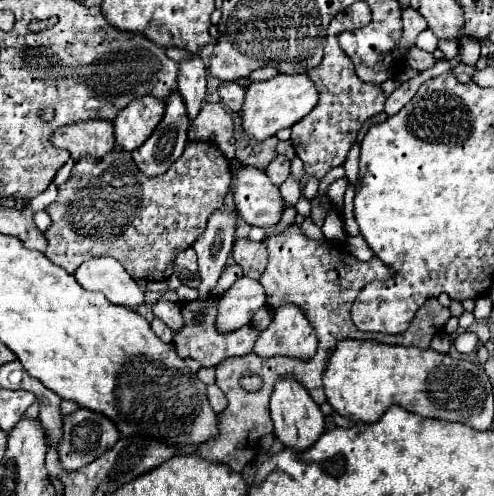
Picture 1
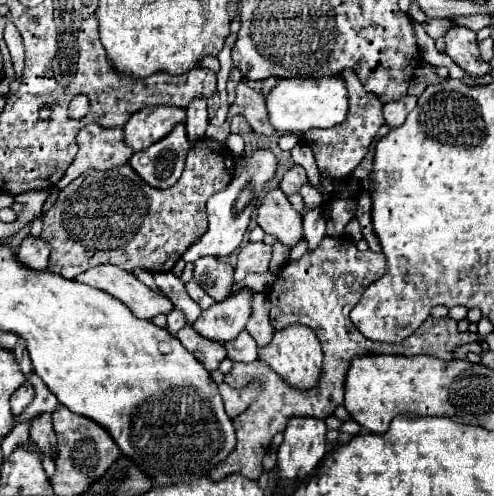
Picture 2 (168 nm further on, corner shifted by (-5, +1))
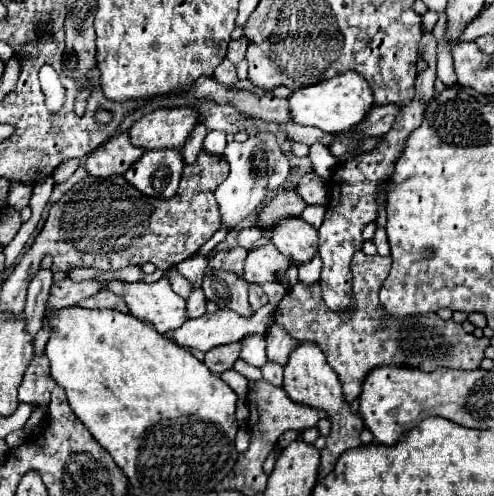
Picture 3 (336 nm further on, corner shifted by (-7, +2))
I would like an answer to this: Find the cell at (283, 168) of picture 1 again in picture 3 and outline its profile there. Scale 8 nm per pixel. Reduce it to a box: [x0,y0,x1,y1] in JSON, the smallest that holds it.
[297,173,329,205]

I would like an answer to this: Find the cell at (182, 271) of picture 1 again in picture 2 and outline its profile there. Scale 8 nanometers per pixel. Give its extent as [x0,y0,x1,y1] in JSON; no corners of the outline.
[193,256,233,302]

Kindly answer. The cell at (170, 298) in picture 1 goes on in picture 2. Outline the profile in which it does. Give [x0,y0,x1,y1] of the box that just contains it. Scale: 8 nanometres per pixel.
[175,324,225,372]

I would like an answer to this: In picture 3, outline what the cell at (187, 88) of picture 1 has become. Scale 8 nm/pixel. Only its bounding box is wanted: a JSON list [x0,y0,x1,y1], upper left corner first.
[181,123,207,165]

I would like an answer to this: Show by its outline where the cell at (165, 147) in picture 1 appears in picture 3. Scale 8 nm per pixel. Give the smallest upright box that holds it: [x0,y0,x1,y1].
[125,149,181,199]

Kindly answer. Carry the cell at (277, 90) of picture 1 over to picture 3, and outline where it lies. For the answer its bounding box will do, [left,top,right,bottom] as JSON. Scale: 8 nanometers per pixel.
[289,71,375,133]

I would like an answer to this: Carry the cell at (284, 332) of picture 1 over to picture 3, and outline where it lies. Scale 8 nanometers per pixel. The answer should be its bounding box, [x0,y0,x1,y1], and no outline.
[283,343,365,479]

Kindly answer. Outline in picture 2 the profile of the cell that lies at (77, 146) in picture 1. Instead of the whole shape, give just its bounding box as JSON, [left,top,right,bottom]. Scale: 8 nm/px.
[57,124,133,188]

